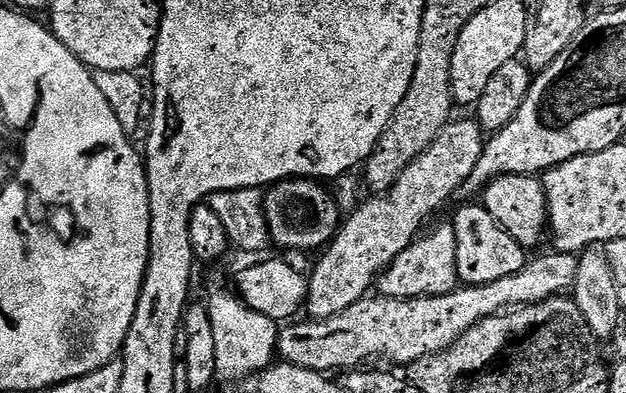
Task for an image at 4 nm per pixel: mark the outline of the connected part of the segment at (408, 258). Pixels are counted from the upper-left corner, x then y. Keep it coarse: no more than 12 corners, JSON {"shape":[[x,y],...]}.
{"shape":[[454,227],[417,237],[387,262],[379,296],[457,288]]}

